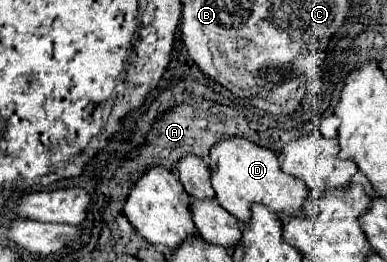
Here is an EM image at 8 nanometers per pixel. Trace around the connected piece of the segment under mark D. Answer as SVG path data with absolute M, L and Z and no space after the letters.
M225 136L221 142L217 142L209 154L209 170L217 202L237 220L245 222L249 218L249 206L253 202L265 204L279 216L303 212L303 204L309 194L305 182L293 178L291 174L285 174L275 152L263 150L243 136Z

